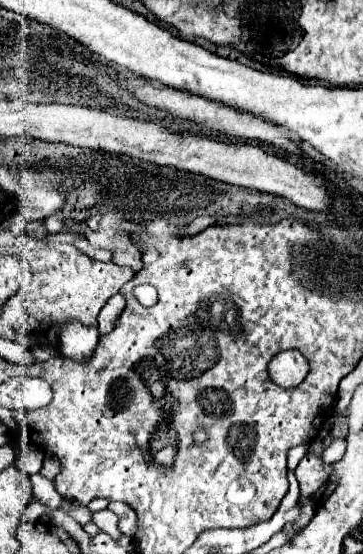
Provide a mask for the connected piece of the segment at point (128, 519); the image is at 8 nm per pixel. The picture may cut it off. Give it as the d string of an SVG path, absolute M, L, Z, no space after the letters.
M111 501L109 509L115 515L119 515L119 529L125 535L135 535L135 531L137 531L137 513L127 503L119 503L119 501Z

